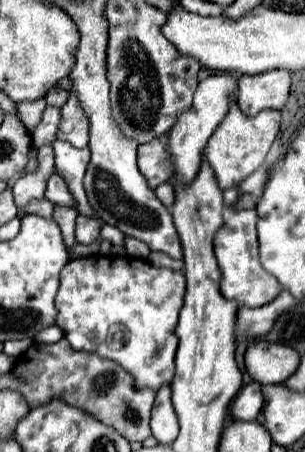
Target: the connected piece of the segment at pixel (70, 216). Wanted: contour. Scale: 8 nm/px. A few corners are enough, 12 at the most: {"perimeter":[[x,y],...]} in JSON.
{"perimeter":[[55,205],[59,225],[67,251],[77,245],[75,209]]}

